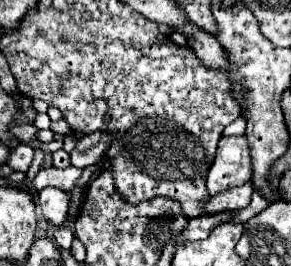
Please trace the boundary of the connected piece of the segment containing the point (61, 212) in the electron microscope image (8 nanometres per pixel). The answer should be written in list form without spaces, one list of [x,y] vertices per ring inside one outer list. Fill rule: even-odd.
[[[45,187],[39,193],[39,207],[41,207],[41,215],[47,223],[51,223],[53,227],[61,227],[67,221],[69,193],[65,193],[57,187]]]

